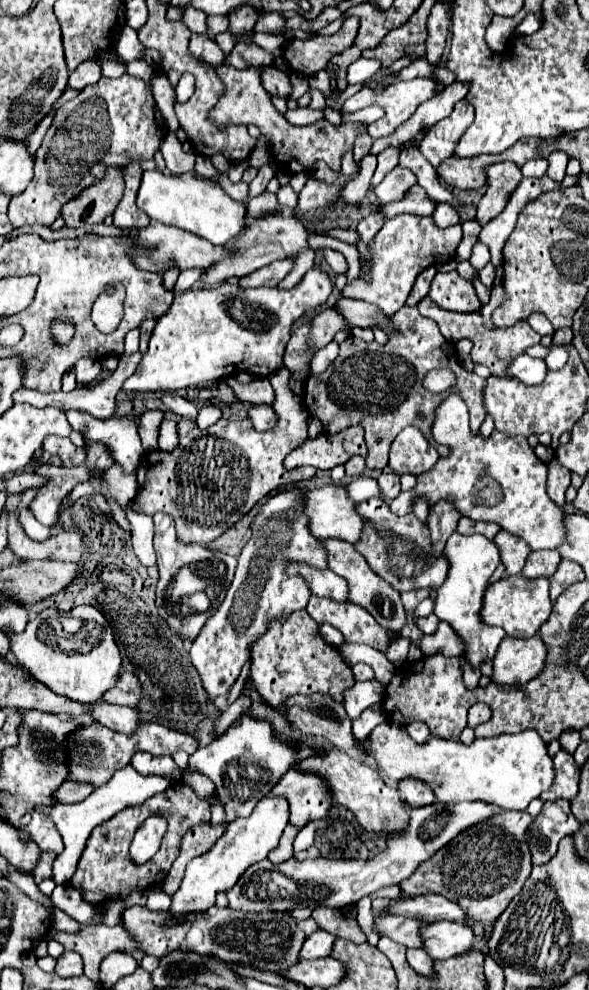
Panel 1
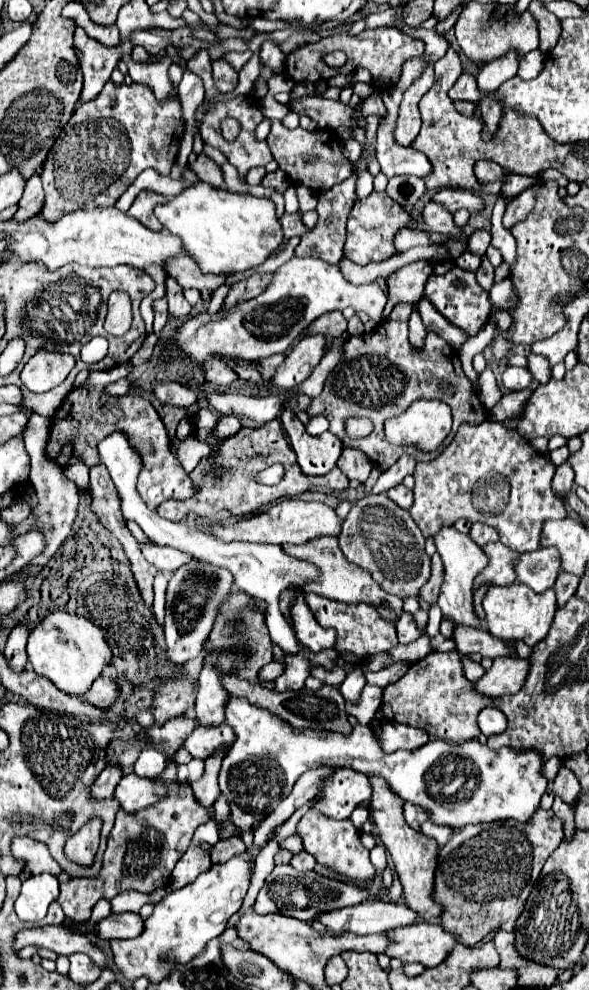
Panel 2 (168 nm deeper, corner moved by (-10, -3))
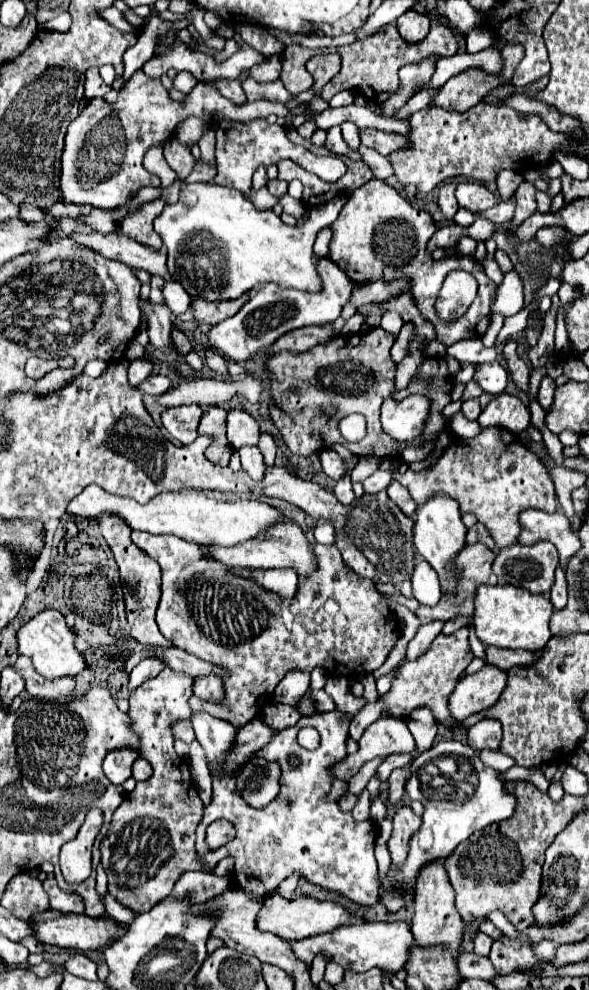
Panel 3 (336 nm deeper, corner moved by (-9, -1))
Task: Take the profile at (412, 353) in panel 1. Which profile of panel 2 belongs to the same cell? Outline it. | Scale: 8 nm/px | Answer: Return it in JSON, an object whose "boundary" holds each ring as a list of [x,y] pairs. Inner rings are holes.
{"boundary":[[[381,321],[373,333],[363,333],[363,335],[353,335],[347,337],[347,341],[343,343],[343,357],[339,361],[339,365],[335,367],[335,371],[327,377],[323,393],[319,397],[315,397],[311,401],[311,405],[307,407],[307,415],[325,415],[329,421],[329,431],[339,437],[339,441],[343,441],[343,447],[357,447],[361,449],[373,463],[383,463],[387,467],[391,467],[403,453],[415,455],[418,462],[428,462],[438,457],[442,451],[453,441],[457,429],[461,423],[469,423],[469,425],[479,425],[487,419],[487,409],[481,405],[477,393],[473,391],[473,385],[465,379],[465,373],[461,369],[459,357],[453,351],[453,347],[449,347],[441,337],[437,337],[435,333],[427,333],[425,339],[425,347],[423,351],[413,351],[409,341],[407,341],[407,323],[401,321]],[[425,369],[433,371],[433,381],[425,383],[423,381],[423,373]],[[441,383],[449,383],[453,387],[451,395],[445,395],[441,391]],[[421,397],[441,397],[453,413],[453,429],[449,433],[443,443],[436,451],[422,452],[417,451],[413,446],[395,447],[391,443],[385,441],[383,435],[383,423],[387,417],[395,417],[399,413],[403,413],[413,401],[421,399]],[[351,415],[363,415],[363,417],[371,417],[375,429],[367,439],[361,441],[353,441],[345,429],[345,417]]]}

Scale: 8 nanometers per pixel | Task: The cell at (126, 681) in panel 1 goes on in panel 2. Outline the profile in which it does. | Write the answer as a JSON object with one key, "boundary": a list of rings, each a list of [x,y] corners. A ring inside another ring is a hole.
{"boundary":[[[97,677],[87,693],[75,695],[75,697],[95,705],[97,709],[107,709],[107,707],[113,705],[117,695],[119,695],[119,689],[117,689],[117,685],[115,685],[115,681],[111,677]]]}

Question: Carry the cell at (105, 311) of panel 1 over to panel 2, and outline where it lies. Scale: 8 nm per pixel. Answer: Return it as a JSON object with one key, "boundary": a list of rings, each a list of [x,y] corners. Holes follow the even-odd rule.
{"boundary":[[[115,291],[107,301],[109,313],[105,319],[105,331],[109,335],[125,335],[131,327],[131,299],[123,291]]]}

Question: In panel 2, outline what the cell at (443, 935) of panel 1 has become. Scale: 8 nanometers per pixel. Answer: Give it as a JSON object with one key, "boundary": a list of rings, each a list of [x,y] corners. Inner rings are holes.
{"boundary":[[[425,921],[391,929],[385,935],[391,937],[391,945],[383,951],[385,955],[397,957],[403,963],[421,963],[425,967],[437,967],[457,945],[455,937],[439,923]]]}

